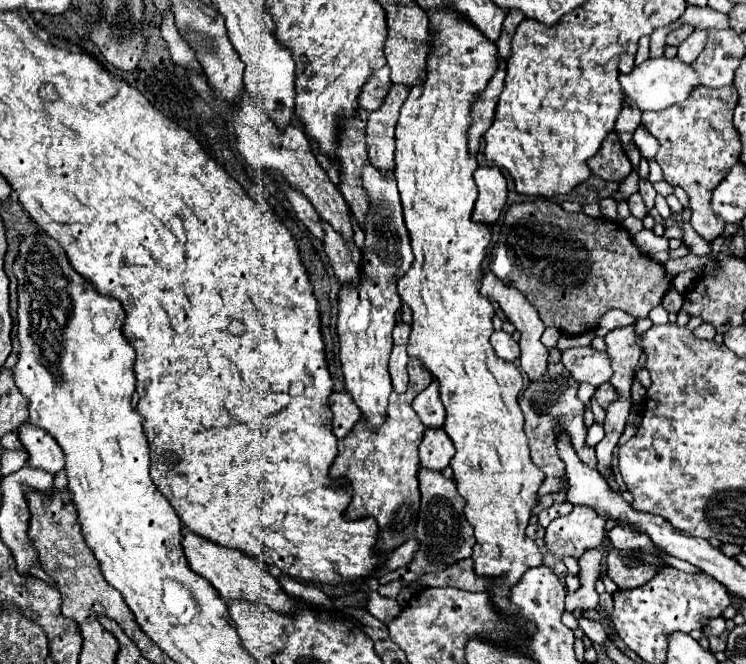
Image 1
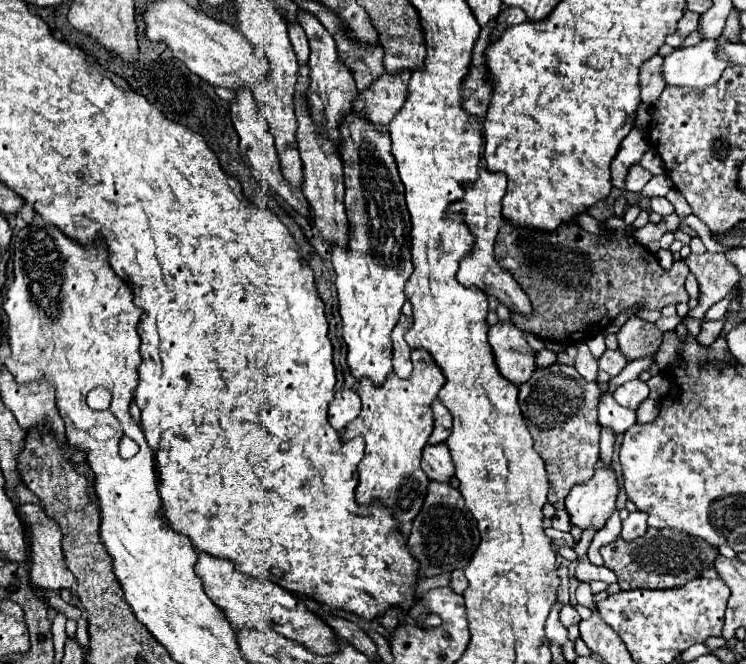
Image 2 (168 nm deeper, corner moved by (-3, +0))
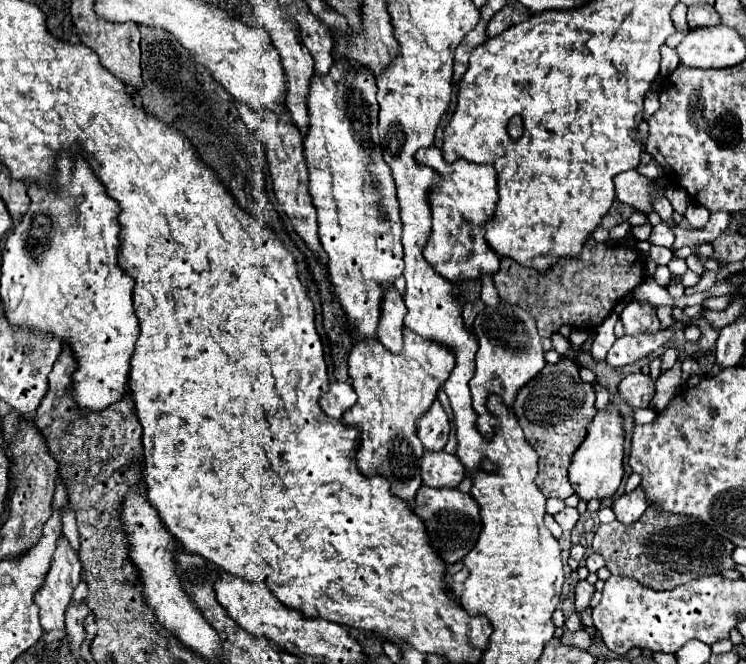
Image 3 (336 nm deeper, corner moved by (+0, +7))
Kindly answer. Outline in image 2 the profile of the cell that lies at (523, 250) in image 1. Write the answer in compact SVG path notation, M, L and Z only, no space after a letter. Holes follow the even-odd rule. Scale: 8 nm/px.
M504 222L496 238L496 256L502 268L506 268L514 276L514 280L520 284L520 288L528 294L532 302L532 314L522 316L518 312L510 312L512 322L518 324L518 328L522 328L524 332L564 346L602 334L602 330L606 330L622 310L638 302L644 304L646 310L662 310L668 304L688 302L690 298L684 290L684 280L690 270L682 260L676 260L672 270L666 272L658 264L656 256L652 252L646 252L646 248L638 244L630 234L626 234L626 238L614 238L614 234L594 236L584 232L576 222L570 226L562 226L550 234L532 228L514 228L512 224ZM538 270L540 278L538 282L534 282L532 272Z

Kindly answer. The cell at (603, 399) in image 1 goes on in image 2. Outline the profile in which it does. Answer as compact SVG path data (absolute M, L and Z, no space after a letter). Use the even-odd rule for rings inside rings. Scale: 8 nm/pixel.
M630 380L624 386L618 386L614 392L614 400L632 410L636 410L646 398L648 398L648 386L640 380Z

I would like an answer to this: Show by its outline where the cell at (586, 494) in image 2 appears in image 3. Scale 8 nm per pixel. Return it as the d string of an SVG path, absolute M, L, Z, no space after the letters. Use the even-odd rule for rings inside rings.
M607 405L603 411L597 411L595 419L587 427L587 437L583 445L575 451L571 467L569 467L569 481L575 489L575 495L583 501L591 499L609 499L621 485L623 479L623 417L613 405Z

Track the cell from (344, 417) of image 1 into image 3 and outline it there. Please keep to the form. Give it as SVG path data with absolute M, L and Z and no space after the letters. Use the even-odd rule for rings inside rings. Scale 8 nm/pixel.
M333 383L329 387L327 393L321 395L319 399L319 405L323 407L323 411L333 417L333 419L341 419L341 415L351 407L355 405L357 401L357 395L353 391L353 387L349 383Z

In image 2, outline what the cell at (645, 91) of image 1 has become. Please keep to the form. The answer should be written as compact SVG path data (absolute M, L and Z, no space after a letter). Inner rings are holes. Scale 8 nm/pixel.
M702 40L696 46L676 48L664 58L664 80L670 86L706 88L716 84L728 60L718 58L718 40Z

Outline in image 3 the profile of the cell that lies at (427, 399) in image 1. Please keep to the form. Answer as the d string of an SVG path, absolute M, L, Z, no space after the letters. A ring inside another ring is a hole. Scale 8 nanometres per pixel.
M439 399L431 405L431 409L419 419L417 423L417 435L423 443L425 449L429 451L441 451L449 439L449 417L443 409L443 405L439 403Z

